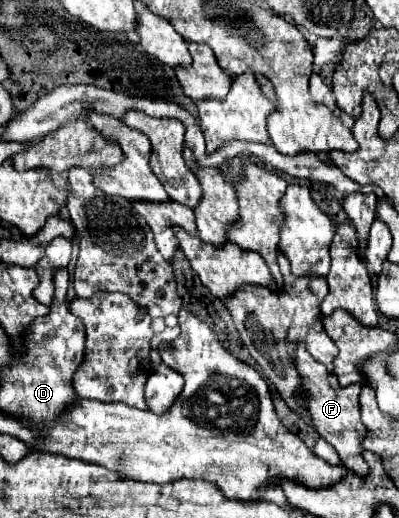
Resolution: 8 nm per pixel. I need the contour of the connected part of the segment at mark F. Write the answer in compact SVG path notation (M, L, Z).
M302 342L296 346L294 350L294 366L302 378L302 384L296 388L294 396L296 402L300 406L306 406L308 412L308 420L310 424L318 430L318 434L330 444L334 446L334 450L338 452L342 464L358 474L358 476L366 476L368 474L368 466L362 458L362 438L366 434L366 428L360 420L360 404L358 404L358 394L360 394L360 384L352 384L352 386L340 386L336 376L332 372L326 370L326 366L322 366L320 362L316 362L306 346L302 346Z

